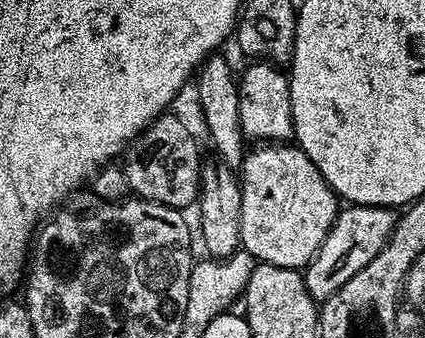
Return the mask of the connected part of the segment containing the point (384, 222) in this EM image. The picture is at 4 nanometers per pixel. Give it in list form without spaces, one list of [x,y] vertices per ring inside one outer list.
[[[345,205],[337,213],[326,240],[322,240],[318,252],[303,271],[310,296],[317,300],[329,298],[338,292],[338,288],[342,288],[342,284],[346,284],[346,280],[350,280],[350,276],[354,276],[354,272],[362,272],[362,268],[366,268],[366,264],[370,264],[370,260],[382,252],[396,227],[397,217],[397,211],[386,206]]]

